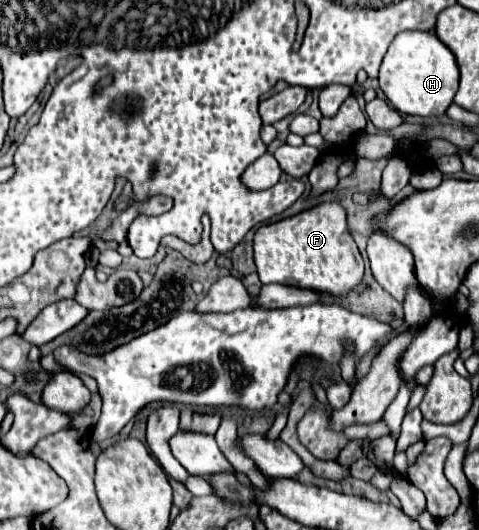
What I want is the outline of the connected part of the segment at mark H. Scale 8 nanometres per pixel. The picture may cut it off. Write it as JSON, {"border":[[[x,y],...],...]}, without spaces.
{"border":[[[408,30],[394,38],[380,64],[378,84],[388,102],[402,114],[442,116],[458,90],[458,66],[454,54],[438,40],[434,32]]]}

